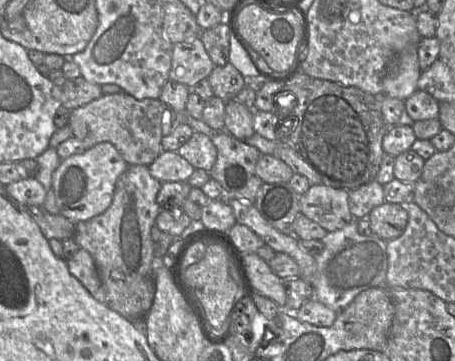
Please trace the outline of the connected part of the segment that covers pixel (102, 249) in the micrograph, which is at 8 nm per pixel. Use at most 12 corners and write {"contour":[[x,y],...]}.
{"contour":[[129,165],[111,205],[75,226],[106,305],[142,320],[155,296],[161,182]]}

